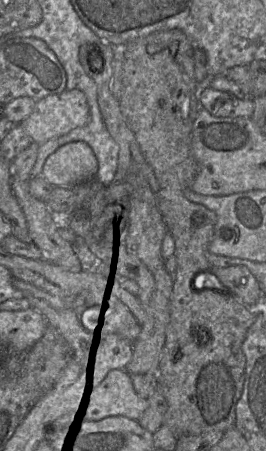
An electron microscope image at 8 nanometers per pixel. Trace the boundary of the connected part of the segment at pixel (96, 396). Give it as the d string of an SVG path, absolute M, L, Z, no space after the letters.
M114 370L107 385L87 395L85 401L88 414L95 420L124 416L138 421L148 407L148 399L137 395L133 387L132 375L126 370Z

